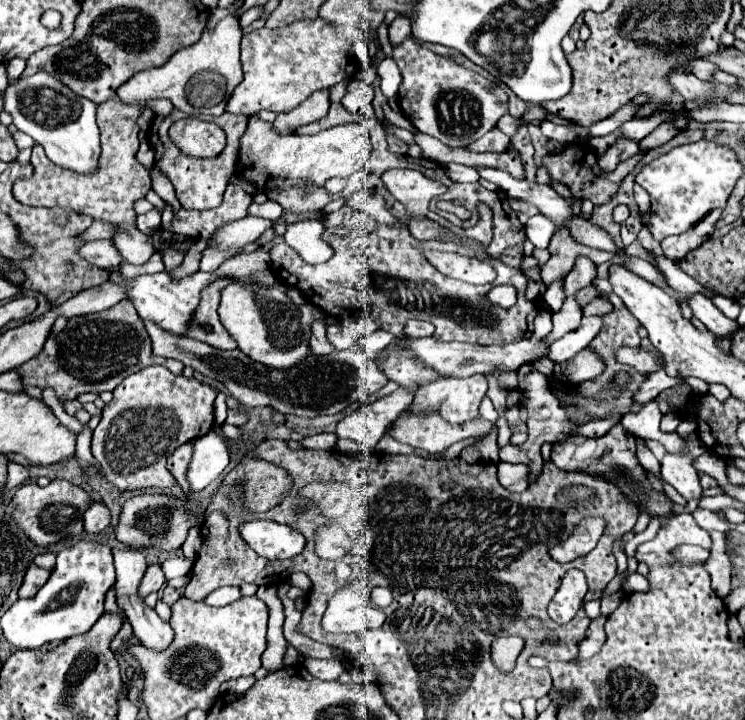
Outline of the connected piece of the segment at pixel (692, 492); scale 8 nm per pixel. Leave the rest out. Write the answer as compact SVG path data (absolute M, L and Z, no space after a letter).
M686 442L688 452L682 456L666 454L662 458L662 476L672 484L686 500L700 500L704 488L700 486L700 476L692 466L692 458L702 454L702 442Z

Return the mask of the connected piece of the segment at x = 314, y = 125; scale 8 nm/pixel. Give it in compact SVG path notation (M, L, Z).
M334 102L330 104L330 110L324 118L316 120L316 122L310 122L310 124L304 124L300 128L296 128L296 134L314 134L314 132L320 132L320 130L326 130L330 126L340 126L340 124L348 124L348 122L354 122L354 114L350 114L342 104Z

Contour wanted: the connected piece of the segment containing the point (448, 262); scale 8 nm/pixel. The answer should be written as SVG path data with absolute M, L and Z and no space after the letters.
M427 251L424 256L439 272L470 284L490 284L496 276L489 262L478 258L442 251Z

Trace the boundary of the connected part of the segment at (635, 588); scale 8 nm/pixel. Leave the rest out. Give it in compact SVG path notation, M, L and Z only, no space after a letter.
M638 572L630 574L628 580L626 580L626 584L624 584L624 590L626 590L626 592L646 592L648 588L650 588L648 578L642 576L642 574L638 574Z

